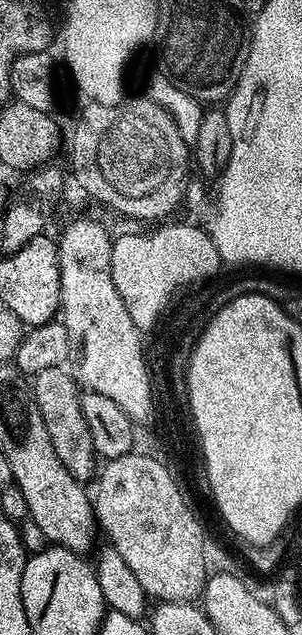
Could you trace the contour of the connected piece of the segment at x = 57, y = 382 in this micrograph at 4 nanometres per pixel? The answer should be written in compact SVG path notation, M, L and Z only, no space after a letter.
M55 365L35 374L30 388L42 415L42 423L46 423L46 431L50 431L50 443L54 443L58 459L62 459L62 467L66 467L66 471L70 471L70 475L77 481L84 483L88 476L91 478L97 472L98 458L94 443L90 439L90 427L86 427L86 419L82 415L81 386L75 376L66 370L67 368Z

